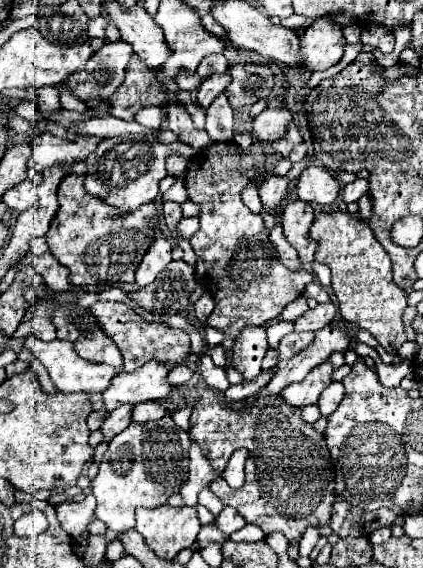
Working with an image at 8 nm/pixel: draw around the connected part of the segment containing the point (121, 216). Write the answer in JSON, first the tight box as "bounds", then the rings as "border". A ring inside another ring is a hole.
{"bounds":[45,173,159,287],"border":[[[73,173],[59,185],[59,211],[45,235],[49,251],[71,271],[71,283],[77,287],[135,283],[135,269],[147,253],[147,247],[155,241],[155,231],[159,229],[155,201],[145,203],[137,211],[115,211],[101,199],[87,195],[83,179],[83,175]]]}

